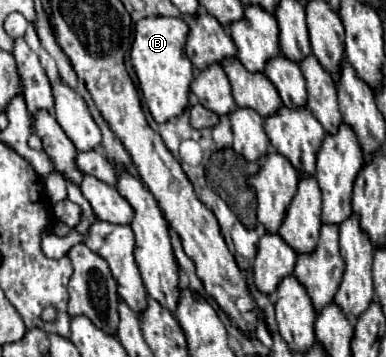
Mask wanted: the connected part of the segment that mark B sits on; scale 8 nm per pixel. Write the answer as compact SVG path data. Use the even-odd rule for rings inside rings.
M148 16L136 24L136 36L134 36L130 60L138 76L144 100L150 108L150 114L158 124L180 116L188 106L190 82L194 80L192 62L186 58L186 50L184 50L188 32L190 28L182 18Z

